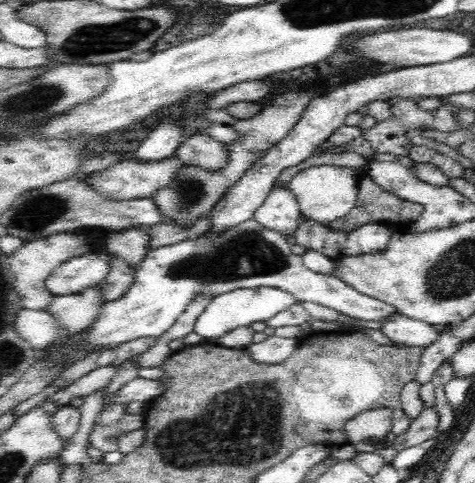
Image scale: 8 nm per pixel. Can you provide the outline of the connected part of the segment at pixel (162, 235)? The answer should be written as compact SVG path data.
M209 215L200 217L193 225L187 227L170 222L154 224L154 226L150 226L148 230L151 237L149 249L157 250L164 246L198 239L199 236L206 234L210 227L211 220Z

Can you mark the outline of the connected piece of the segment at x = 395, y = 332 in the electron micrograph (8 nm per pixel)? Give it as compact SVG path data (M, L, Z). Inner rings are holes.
M394 314L381 322L381 331L394 343L401 342L408 347L426 348L440 336L434 326L402 314Z

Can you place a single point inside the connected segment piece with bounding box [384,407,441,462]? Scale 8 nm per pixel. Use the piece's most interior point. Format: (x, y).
(424, 427)

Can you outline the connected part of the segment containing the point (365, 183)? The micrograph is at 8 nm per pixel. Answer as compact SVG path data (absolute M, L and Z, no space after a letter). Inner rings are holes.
M363 174L358 180L357 195L356 206L346 216L328 224L330 229L349 233L366 223L407 225L413 223L424 210L421 204L408 202L384 190L367 174Z

